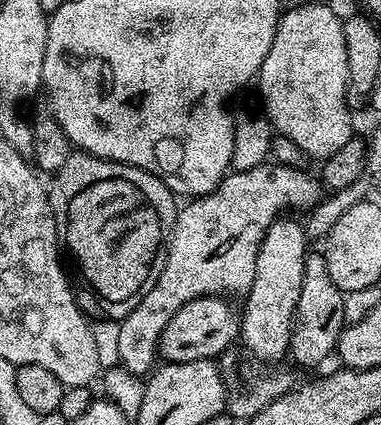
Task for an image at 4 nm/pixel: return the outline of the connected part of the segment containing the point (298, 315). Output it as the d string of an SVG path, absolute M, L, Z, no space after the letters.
M310 253L306 256L302 293L298 297L296 313L292 316L290 359L293 359L293 364L301 363L304 367L316 367L328 354L331 356L335 352L340 333L346 326L342 313L344 296L345 292L340 291L338 285L334 285L334 281L330 281L323 254Z

